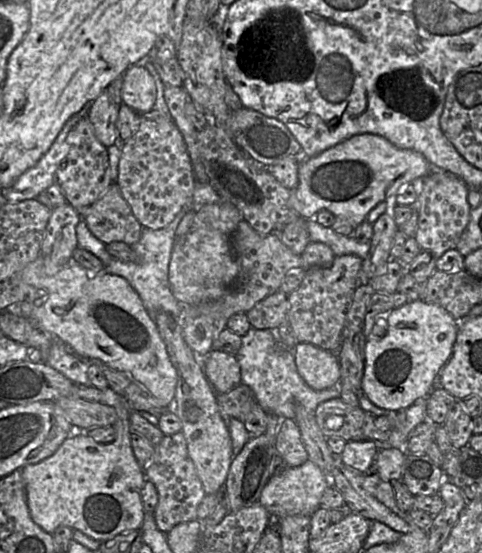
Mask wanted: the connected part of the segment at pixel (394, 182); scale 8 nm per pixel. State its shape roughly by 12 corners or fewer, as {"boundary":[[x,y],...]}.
{"boundary":[[382,136],[301,156],[294,208],[356,228],[431,171]]}

